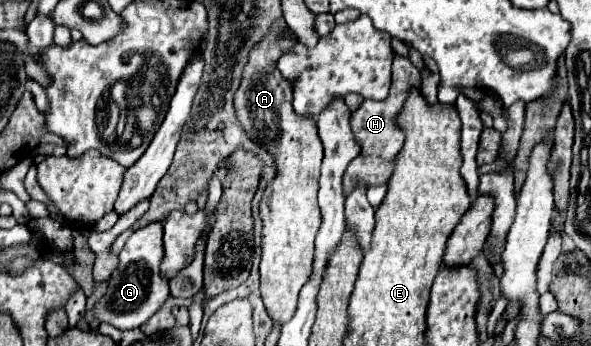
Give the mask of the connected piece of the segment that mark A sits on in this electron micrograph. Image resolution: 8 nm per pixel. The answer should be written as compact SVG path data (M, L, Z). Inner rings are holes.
M284 19L276 21L264 43L252 51L244 67L242 85L236 91L236 113L240 123L244 123L244 129L258 145L272 153L278 165L278 175L264 191L260 203L264 223L260 291L268 315L278 325L284 325L294 317L298 293L312 277L314 237L322 223L320 207L316 203L322 159L320 137L316 135L316 123L312 123L312 119L304 119L292 111L292 87L288 87L286 79L276 71L280 51L286 51L296 41L294 37L280 37L282 27L286 27Z

